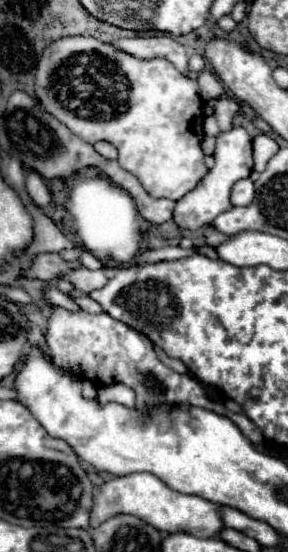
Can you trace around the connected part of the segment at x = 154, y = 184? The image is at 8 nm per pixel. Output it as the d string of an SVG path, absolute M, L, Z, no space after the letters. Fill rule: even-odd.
M64 37L64 39L58 39L54 41L40 57L38 61L38 69L36 69L36 97L38 101L42 103L42 107L46 111L50 111L58 121L62 121L72 133L76 133L78 137L82 137L84 141L88 143L96 143L96 141L110 141L112 145L116 145L118 149L118 163L134 173L140 183L144 185L144 189L152 195L152 197L166 197L166 199L172 199L172 201L178 201L180 197L184 197L188 191L192 191L200 179L208 173L206 165L204 165L204 153L200 149L200 141L202 141L202 119L204 119L204 113L202 113L202 99L198 95L198 83L186 75L182 75L180 71L174 69L174 65L170 65L166 59L150 59L150 61L144 61L144 59L136 59L128 53L122 53L118 49L114 49L110 43L102 43L94 37Z

